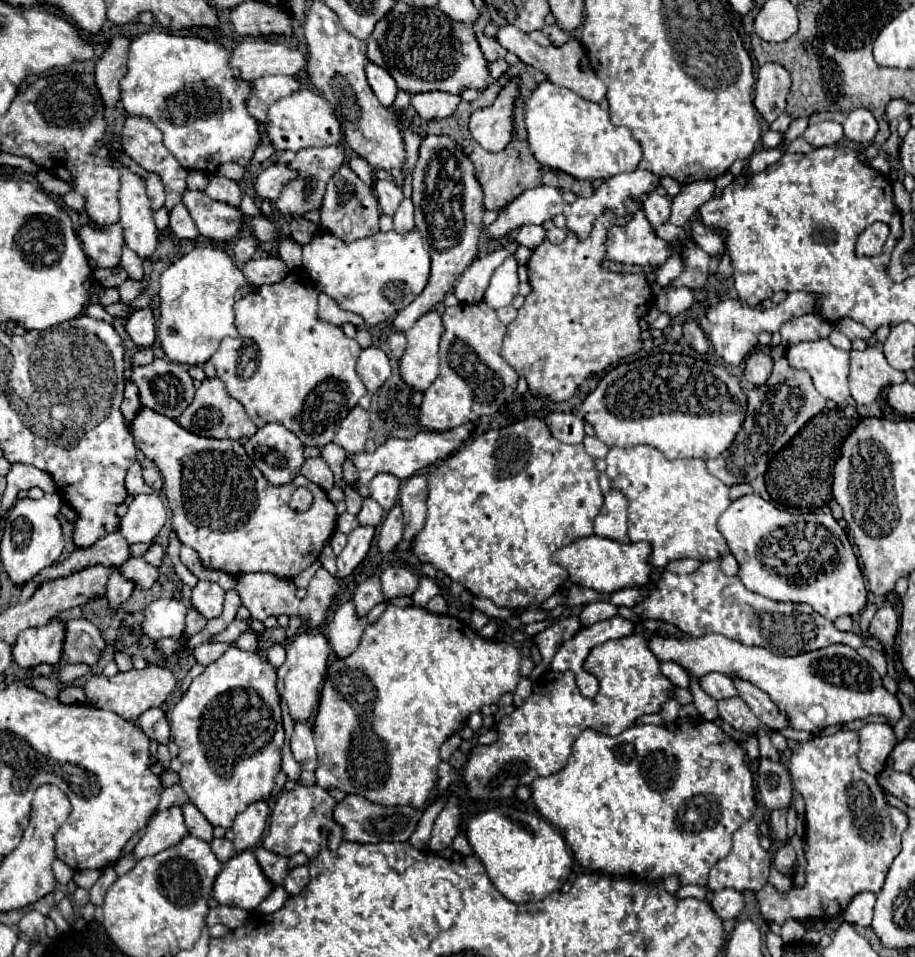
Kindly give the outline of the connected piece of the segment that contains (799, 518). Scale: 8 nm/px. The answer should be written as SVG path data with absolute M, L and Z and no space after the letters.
M746 494L720 516L718 530L738 560L738 578L748 590L776 602L810 604L828 620L856 616L866 608L868 590L858 558L832 514L790 514L774 508L758 494Z

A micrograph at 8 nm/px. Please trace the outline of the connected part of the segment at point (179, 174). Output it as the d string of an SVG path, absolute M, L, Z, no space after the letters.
M128 116L126 122L124 122L124 130L122 130L122 150L132 160L136 160L142 168L146 168L150 172L156 172L162 178L164 190L166 190L166 202L164 202L166 210L170 210L172 206L176 206L178 202L182 202L182 192L186 188L188 170L184 170L178 164L178 160L166 150L166 146L162 144L162 134L160 134L160 130L152 122L148 122L142 116Z

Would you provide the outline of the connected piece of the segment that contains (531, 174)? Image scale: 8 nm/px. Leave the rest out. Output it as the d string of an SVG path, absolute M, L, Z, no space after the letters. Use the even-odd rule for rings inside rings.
M518 62L516 66L510 66L508 72L500 80L496 80L494 84L490 84L486 90L482 90L474 102L460 102L460 106L456 108L456 112L452 116L448 116L444 120L430 120L428 122L428 134L446 134L446 136L450 136L452 140L456 140L462 146L462 150L466 152L466 156L472 160L472 164L476 168L476 178L478 178L478 182L482 186L482 192L484 192L484 208L486 210L502 210L514 198L518 198L524 190L536 188L536 186L556 186L556 188L562 188L562 190L572 190L578 196L588 196L588 192L586 192L586 188L584 188L584 184L580 180L574 180L572 176L568 176L564 172L558 172L558 170L552 170L548 166L538 164L532 158L532 154L528 152L526 128L524 128L524 100L530 96L530 92L534 90L534 86L538 82L542 82L542 80L546 80L546 76L542 72L538 72L532 66L526 66L526 64ZM512 76L518 76L518 90L520 90L520 94L518 94L518 98L514 102L514 136L512 136L510 144L502 152L490 154L488 150L484 150L472 138L472 134L468 130L468 118L472 116L472 112L476 112L480 108L492 106L492 102L496 100L496 96L504 88L504 84L508 80L512 80Z

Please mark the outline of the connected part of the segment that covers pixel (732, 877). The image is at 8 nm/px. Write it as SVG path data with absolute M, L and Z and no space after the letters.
M748 820L734 832L734 846L732 846L730 854L712 866L710 878L708 878L708 888L714 892L722 890L722 888L734 888L738 892L746 892L746 890L758 892L768 882L770 864L772 864L772 852L768 852L760 846L760 832L758 832L756 820Z

